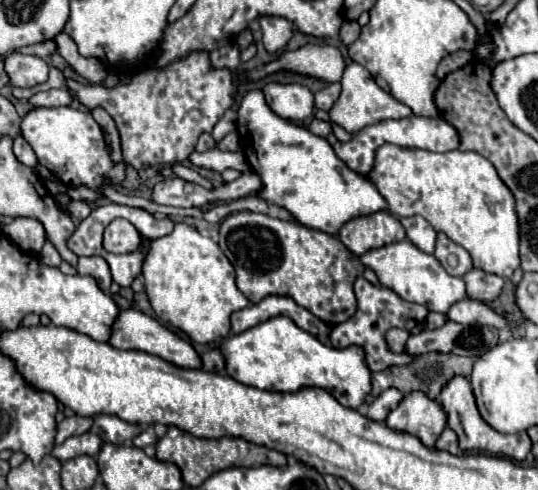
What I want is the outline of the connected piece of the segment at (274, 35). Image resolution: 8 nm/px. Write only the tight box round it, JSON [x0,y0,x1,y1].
[259,16,295,54]

